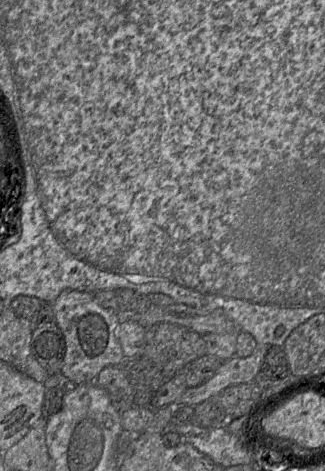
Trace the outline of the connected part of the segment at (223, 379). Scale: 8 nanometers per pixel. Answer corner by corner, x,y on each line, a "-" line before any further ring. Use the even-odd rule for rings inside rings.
257,345
250,356
234,356
224,361
211,379
197,387
187,388
175,403
196,406
230,386
256,381
261,375
261,367
269,347
272,346

